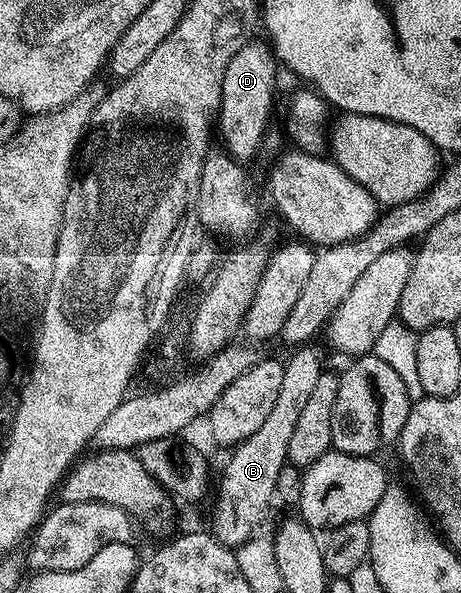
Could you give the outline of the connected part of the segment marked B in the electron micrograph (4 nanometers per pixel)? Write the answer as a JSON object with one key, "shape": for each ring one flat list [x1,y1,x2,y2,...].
{"shape":[[303,346,292,352,295,353,283,364,281,391,277,393,277,402,273,402,273,410,269,410,264,424,249,434,249,438,234,445,232,452,235,453,228,458,227,465,223,468,223,477,219,480,219,497,215,500,215,513,211,516,209,532,220,544,232,550,252,539,254,532,251,531,258,526,267,507,273,504,278,474,287,459,293,426,297,424,297,418,301,416,309,394,313,394,313,389,317,386,321,365,314,350,311,346]]}

